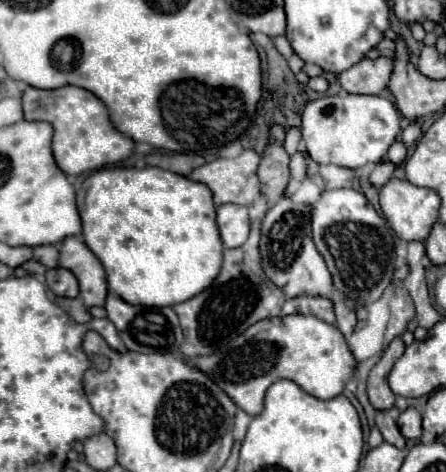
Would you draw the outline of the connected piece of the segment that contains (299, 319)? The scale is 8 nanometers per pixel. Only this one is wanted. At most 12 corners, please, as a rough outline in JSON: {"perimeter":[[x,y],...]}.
{"perimeter":[[303,314],[261,320],[191,364],[251,416],[281,378],[343,392],[357,360]]}

